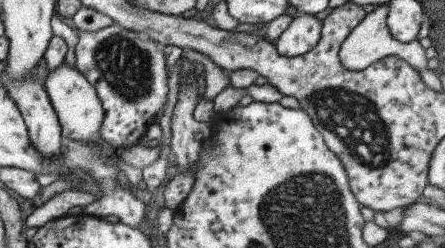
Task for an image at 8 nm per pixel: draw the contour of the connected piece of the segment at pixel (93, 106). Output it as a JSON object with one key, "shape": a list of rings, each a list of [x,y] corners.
{"shape":[[[62,63],[55,70],[48,72],[46,79],[42,81],[42,86],[44,86],[46,94],[48,94],[48,99],[61,127],[61,137],[86,142],[87,146],[94,146],[94,151],[96,151],[96,155],[98,155],[96,159],[105,160],[108,165],[112,163],[124,181],[139,186],[142,183],[142,170],[128,166],[128,164],[120,158],[120,148],[109,145],[109,143],[106,143],[101,138],[99,127],[101,126],[103,118],[102,106],[96,96],[96,92],[94,92],[94,89],[90,86],[90,83],[84,80],[84,76],[78,73],[78,70],[66,65],[66,63]]]}

